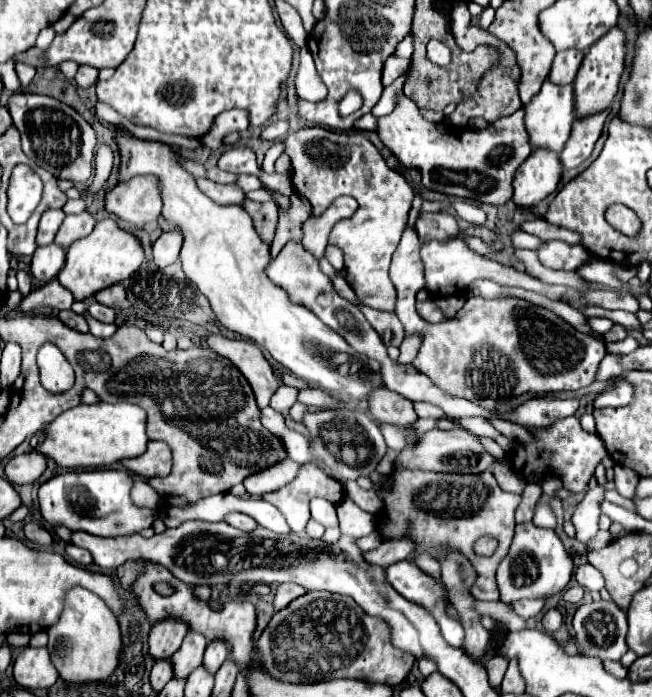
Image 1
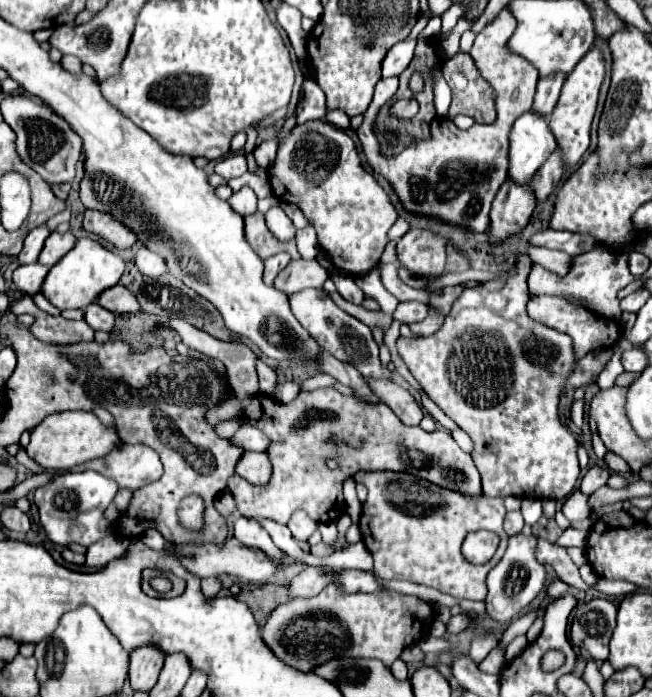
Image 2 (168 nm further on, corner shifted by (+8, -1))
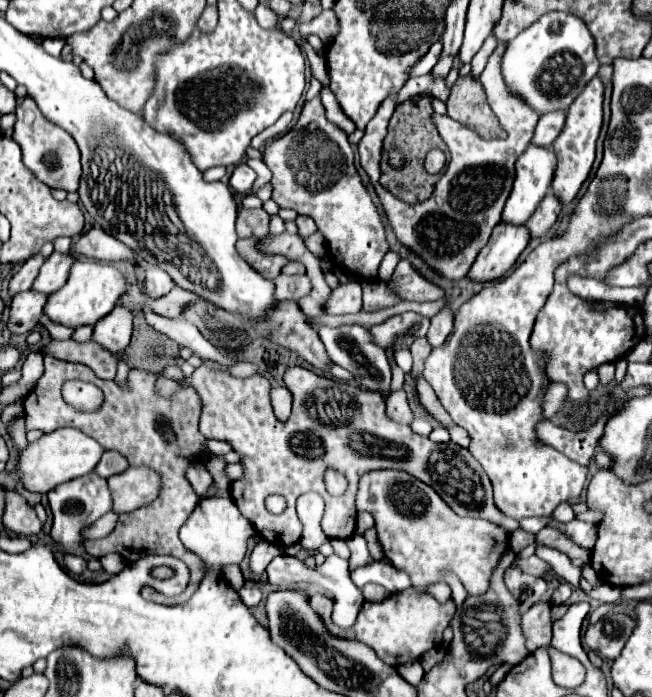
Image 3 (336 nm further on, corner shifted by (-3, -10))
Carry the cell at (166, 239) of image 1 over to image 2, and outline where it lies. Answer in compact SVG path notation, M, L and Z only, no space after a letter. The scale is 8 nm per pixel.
M141 247L135 253L135 265L147 277L161 277L167 271L167 265L161 259L161 255L157 255L157 253L153 253L153 251L145 249L145 247Z

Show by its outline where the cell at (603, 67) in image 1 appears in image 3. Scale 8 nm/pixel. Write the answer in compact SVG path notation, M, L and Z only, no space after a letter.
M594 76L586 84L584 92L580 92L580 96L576 96L576 100L570 104L566 124L564 124L560 136L552 144L552 148L558 156L558 168L554 172L552 188L554 188L554 192L562 204L568 204L574 200L574 196L578 194L580 186L588 178L590 168L594 164L596 140L600 134L600 126L602 126L602 102L604 102L604 84L602 84L600 76Z

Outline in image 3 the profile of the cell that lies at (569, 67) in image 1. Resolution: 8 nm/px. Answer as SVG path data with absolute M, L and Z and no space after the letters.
M556 110L556 112L542 114L540 120L538 120L532 142L552 146L552 142L556 140L556 136L560 134L560 130L564 126L564 120L566 120L566 110Z

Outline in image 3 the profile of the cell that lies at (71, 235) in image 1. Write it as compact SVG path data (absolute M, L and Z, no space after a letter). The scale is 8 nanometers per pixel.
M52 252L50 258L42 264L40 274L38 274L32 288L38 290L38 292L44 292L44 294L56 292L60 286L66 284L72 264L74 264L72 254L68 254L68 252L64 252L64 254L62 252Z

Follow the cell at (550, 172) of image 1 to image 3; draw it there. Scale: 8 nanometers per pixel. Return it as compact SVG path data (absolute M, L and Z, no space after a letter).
M498 224L488 240L488 244L480 250L480 256L472 264L468 276L476 282L498 280L504 276L524 252L530 242L528 226L520 224Z

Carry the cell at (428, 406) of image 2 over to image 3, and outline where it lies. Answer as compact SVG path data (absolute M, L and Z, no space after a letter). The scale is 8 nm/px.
M420 338L420 340L416 340L416 342L410 346L410 352L412 352L412 358L414 358L414 366L412 366L410 376L412 376L412 380L414 380L414 382L416 382L416 378L420 378L420 376L422 376L424 358L430 354L430 350L432 350L432 346L428 344L428 340L426 340L426 338Z

